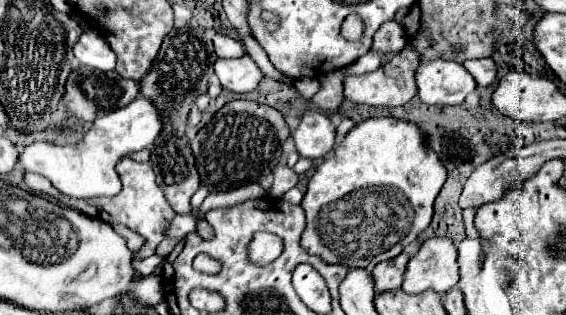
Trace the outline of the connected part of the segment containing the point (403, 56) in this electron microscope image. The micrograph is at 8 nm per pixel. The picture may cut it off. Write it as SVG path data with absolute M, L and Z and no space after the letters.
M410 41L404 45L404 49L394 55L390 61L386 61L380 69L372 73L362 73L362 75L350 75L344 79L344 97L350 99L352 103L360 105L372 105L372 107L398 107L408 103L418 87L414 81L414 71L418 67L418 53L410 49Z

